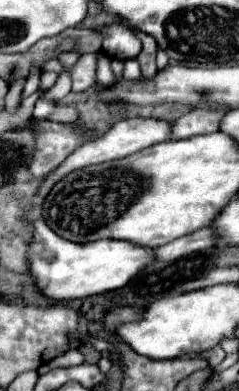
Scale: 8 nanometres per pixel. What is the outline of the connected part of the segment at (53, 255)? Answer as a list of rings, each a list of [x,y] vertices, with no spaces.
[[[42,218],[34,222],[32,242],[28,246],[28,266],[36,280],[36,288],[50,300],[76,300],[94,294],[110,292],[126,286],[140,270],[152,262],[152,250],[134,246],[122,240],[96,240],[90,244],[76,244],[54,234]]]

